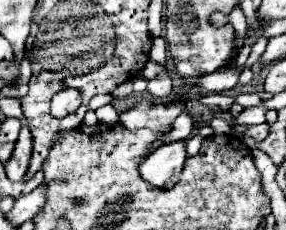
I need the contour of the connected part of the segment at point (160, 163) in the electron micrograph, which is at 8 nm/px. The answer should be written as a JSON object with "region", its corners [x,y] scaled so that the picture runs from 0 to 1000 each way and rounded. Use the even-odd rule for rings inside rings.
{"region":[[[650,613],[573,622],[497,700],[490,761],[503,787],[517,787],[552,822],[594,822],[629,778],[643,700],[650,700]]]}

